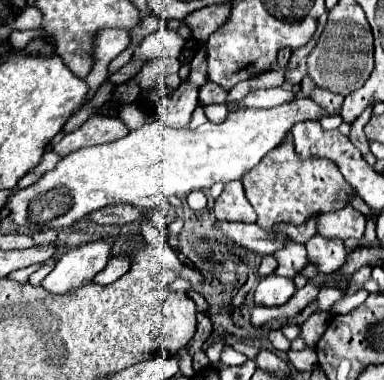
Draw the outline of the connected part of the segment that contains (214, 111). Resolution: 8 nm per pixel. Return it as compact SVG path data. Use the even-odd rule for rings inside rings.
M207 105L205 107L205 115L209 121L215 121L215 123L223 123L223 119L227 117L227 105Z

